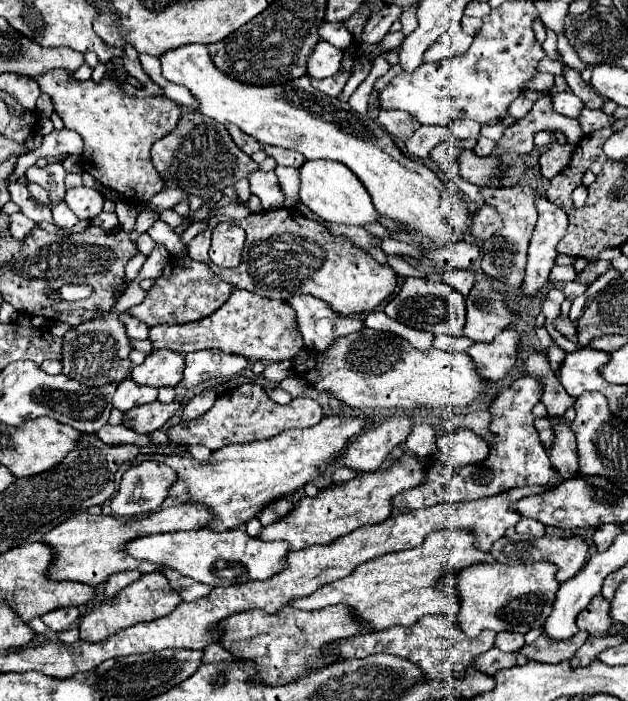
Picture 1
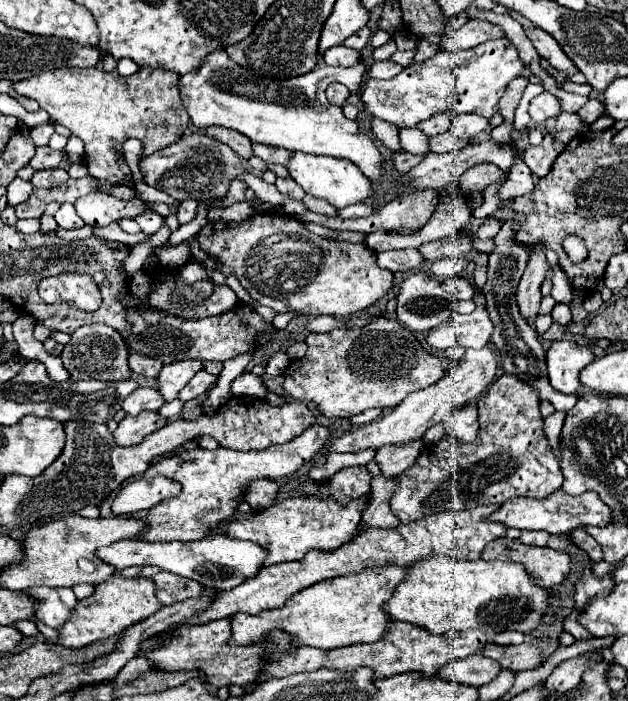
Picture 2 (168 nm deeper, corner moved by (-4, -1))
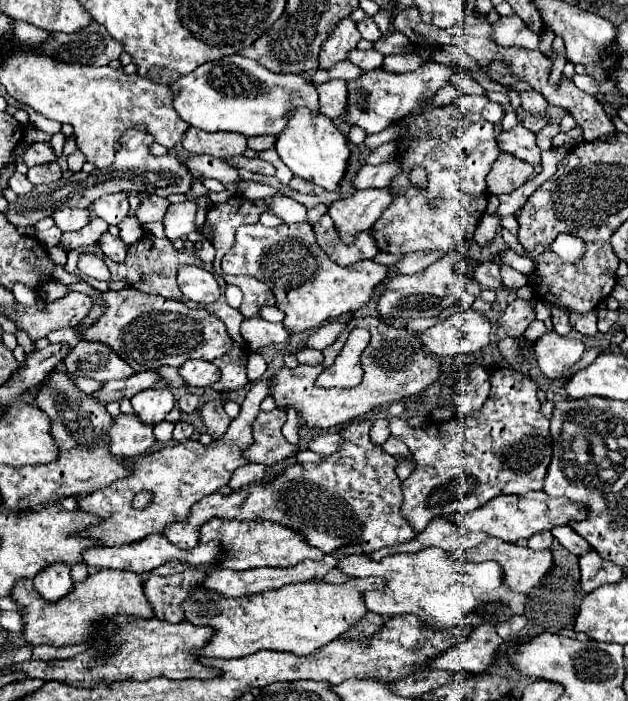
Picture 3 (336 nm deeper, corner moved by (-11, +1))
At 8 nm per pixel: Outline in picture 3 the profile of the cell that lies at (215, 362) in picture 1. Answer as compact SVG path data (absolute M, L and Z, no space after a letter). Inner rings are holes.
M184 394L184 396L178 400L178 408L180 408L180 412L192 414L192 412L198 408L198 396L196 396L196 394Z

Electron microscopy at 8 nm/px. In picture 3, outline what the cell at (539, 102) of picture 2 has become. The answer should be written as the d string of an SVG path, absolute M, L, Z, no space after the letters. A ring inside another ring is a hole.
M536 90L520 92L520 100L522 100L522 108L532 114L542 114L548 106L548 102L542 98L542 94L536 94Z

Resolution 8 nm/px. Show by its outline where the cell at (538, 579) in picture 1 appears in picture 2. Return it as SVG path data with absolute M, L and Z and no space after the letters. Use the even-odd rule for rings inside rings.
M431 556L411 566L405 582L401 582L385 604L385 612L401 622L427 628L431 634L463 632L469 628L491 632L519 630L531 632L539 626L549 606L549 592L533 582L525 566L515 562L487 560L455 560L449 556Z

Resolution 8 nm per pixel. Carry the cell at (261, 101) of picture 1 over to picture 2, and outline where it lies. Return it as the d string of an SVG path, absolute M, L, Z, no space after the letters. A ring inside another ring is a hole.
M215 50L205 56L205 60L201 60L197 70L179 78L179 92L187 114L197 128L225 126L245 134L251 142L257 144L279 146L289 152L345 158L351 160L371 182L381 182L385 178L383 156L375 146L375 140L359 130L357 120L345 118L341 106L329 104L325 96L325 88L331 82L343 82L349 86L351 94L357 94L365 72L367 64L361 58L355 66L349 68L331 68L319 64L319 68L303 76L277 80L268 76L255 76L235 64L225 50Z

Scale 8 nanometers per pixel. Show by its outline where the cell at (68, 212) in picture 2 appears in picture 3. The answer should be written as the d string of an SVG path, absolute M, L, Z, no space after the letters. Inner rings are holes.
M70 208L70 210L56 210L56 214L52 214L54 224L62 230L62 232L72 232L72 230L80 230L90 222L90 212L82 210L82 208Z

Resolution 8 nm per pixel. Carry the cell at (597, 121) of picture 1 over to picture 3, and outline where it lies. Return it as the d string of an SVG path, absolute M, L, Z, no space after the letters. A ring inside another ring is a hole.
M546 124L540 132L536 132L536 146L540 146L540 150L550 150L552 148L552 138L560 132L558 124Z

